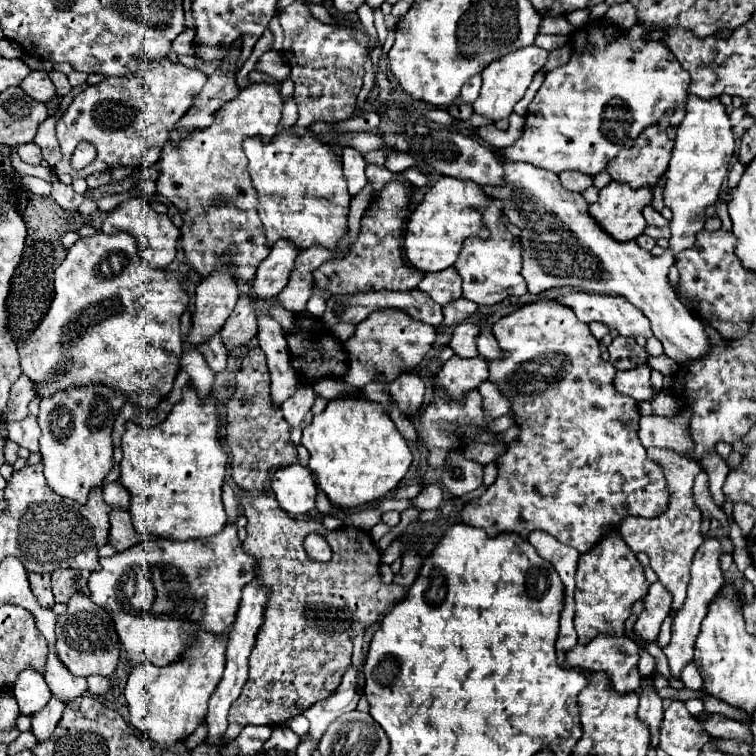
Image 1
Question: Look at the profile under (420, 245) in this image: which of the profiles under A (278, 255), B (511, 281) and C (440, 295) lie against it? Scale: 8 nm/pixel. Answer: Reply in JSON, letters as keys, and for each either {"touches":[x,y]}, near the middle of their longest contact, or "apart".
{"A":"apart","B":{"touches":[474,234]},"C":{"touches":[438,272]}}

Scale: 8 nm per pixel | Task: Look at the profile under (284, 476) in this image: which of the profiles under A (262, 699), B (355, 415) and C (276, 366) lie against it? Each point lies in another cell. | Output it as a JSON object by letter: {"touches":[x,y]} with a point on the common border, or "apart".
{"A":{"touches":[280,505]},"B":{"touches":[312,474]},"C":"apart"}

